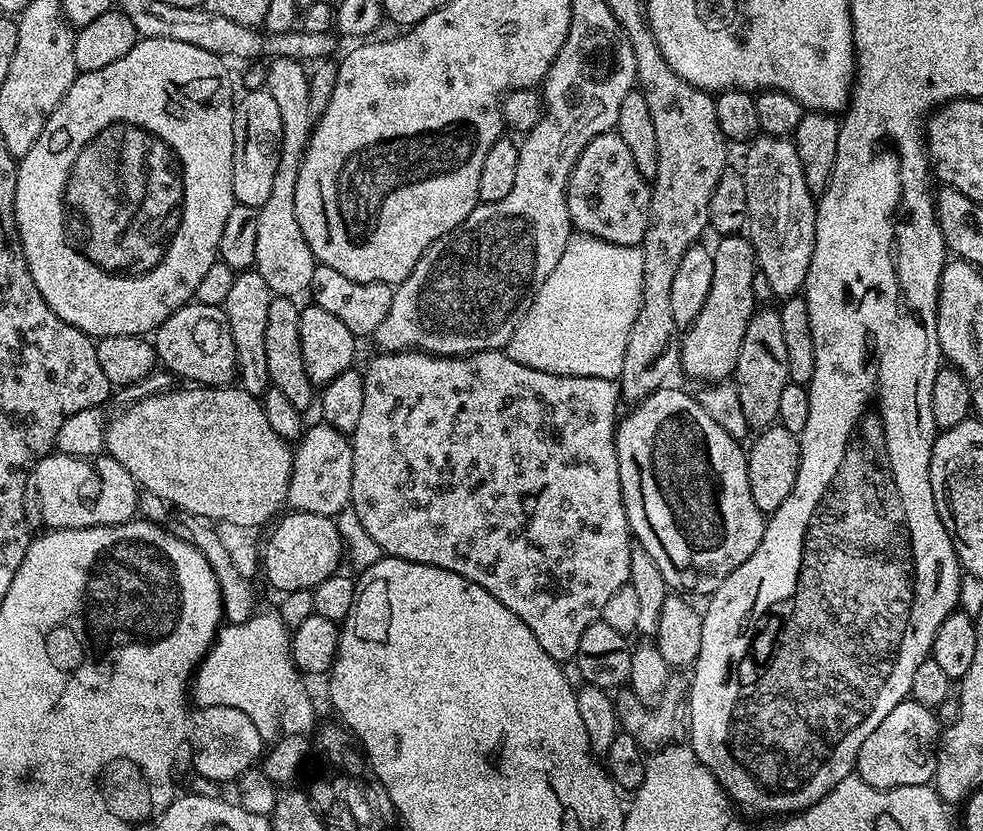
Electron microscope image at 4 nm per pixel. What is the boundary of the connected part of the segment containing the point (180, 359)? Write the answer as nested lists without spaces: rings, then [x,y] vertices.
[[[199,302],[184,304],[156,327],[154,347],[157,361],[173,377],[185,376],[188,379],[185,381],[200,386],[228,386],[237,375],[234,338],[223,307],[215,308]]]

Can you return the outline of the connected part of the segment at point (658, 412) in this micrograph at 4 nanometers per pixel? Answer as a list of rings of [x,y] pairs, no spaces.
[[[665,386],[659,388],[657,392],[650,393],[646,399],[639,401],[633,407],[636,409],[625,420],[623,417],[617,423],[616,453],[618,454],[618,470],[620,471],[624,509],[628,519],[628,529],[632,531],[635,543],[641,544],[646,550],[646,554],[650,554],[650,558],[654,558],[658,570],[662,570],[662,578],[668,583],[669,589],[679,590],[684,594],[689,594],[688,592],[711,594],[735,568],[742,566],[742,562],[746,562],[746,558],[750,558],[750,554],[754,554],[754,550],[758,550],[758,546],[762,542],[766,516],[765,513],[758,510],[758,506],[754,506],[754,494],[750,494],[748,458],[741,441],[734,439],[730,434],[726,434],[726,430],[722,430],[722,426],[718,426],[718,422],[714,422],[714,418],[710,418],[710,414],[706,414],[706,410],[702,410],[702,406],[696,400],[695,395],[689,394],[687,396],[682,389],[672,387]]]

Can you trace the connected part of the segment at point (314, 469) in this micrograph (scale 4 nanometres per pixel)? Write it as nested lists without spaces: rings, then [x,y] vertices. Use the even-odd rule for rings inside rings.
[[[316,422],[316,425],[305,427],[304,435],[300,437],[294,448],[292,458],[292,475],[316,476],[320,483],[320,496],[313,500],[304,500],[298,504],[299,511],[306,514],[322,514],[333,518],[340,515],[352,503],[352,474],[354,454],[349,437],[345,433],[334,430],[329,424]]]

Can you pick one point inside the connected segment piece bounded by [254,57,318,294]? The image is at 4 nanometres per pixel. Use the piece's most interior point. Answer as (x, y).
(283, 257)

